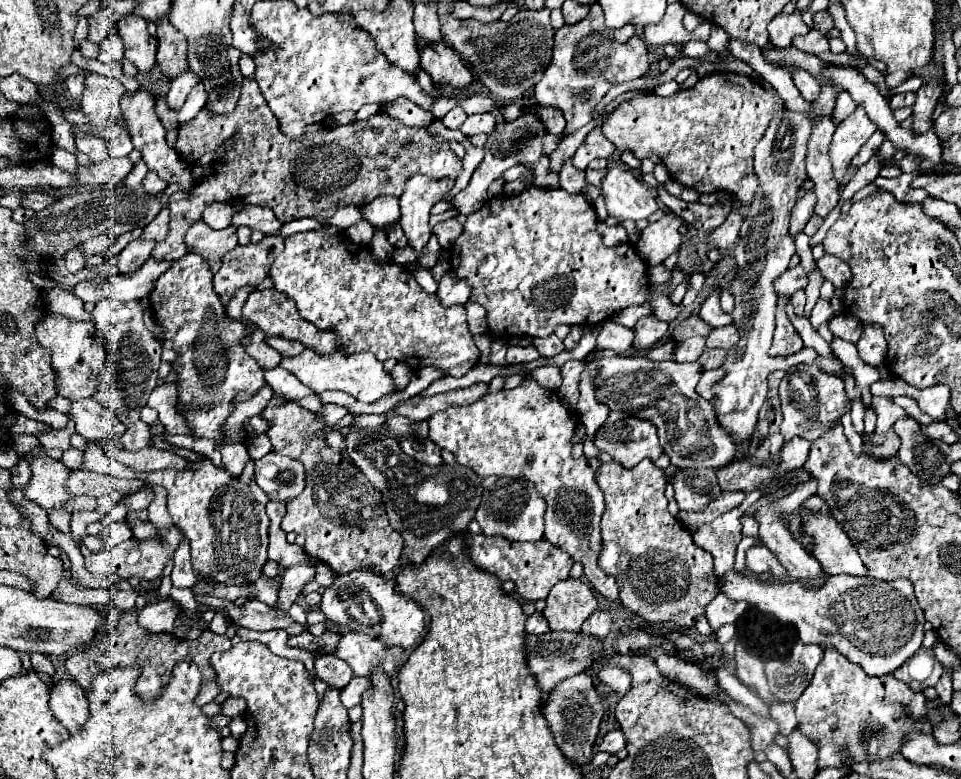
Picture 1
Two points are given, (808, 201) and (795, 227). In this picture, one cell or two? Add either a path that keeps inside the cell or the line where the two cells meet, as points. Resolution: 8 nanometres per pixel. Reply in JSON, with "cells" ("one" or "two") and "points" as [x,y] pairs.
{"cells":"one","points":[[801,214]]}

